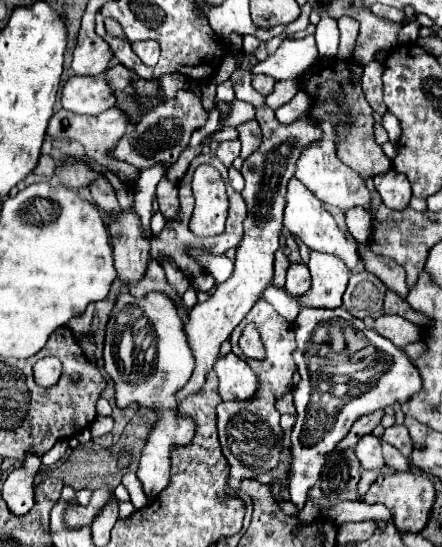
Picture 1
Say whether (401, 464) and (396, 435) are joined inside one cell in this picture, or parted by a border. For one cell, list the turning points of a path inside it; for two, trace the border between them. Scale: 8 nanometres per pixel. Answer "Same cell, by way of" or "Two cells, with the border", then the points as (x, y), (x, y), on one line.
Two cells, with the border (381, 441), (388, 442), (388, 444), (392, 444), (393, 447), (396, 447), (407, 459), (409, 459)

